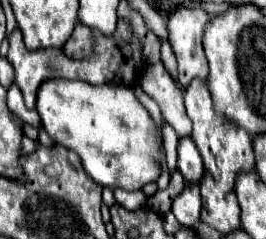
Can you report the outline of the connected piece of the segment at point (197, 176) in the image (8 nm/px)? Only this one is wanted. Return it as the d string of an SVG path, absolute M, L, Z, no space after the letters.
M182 137L178 143L178 171L186 183L198 183L204 175L204 163L192 137Z

